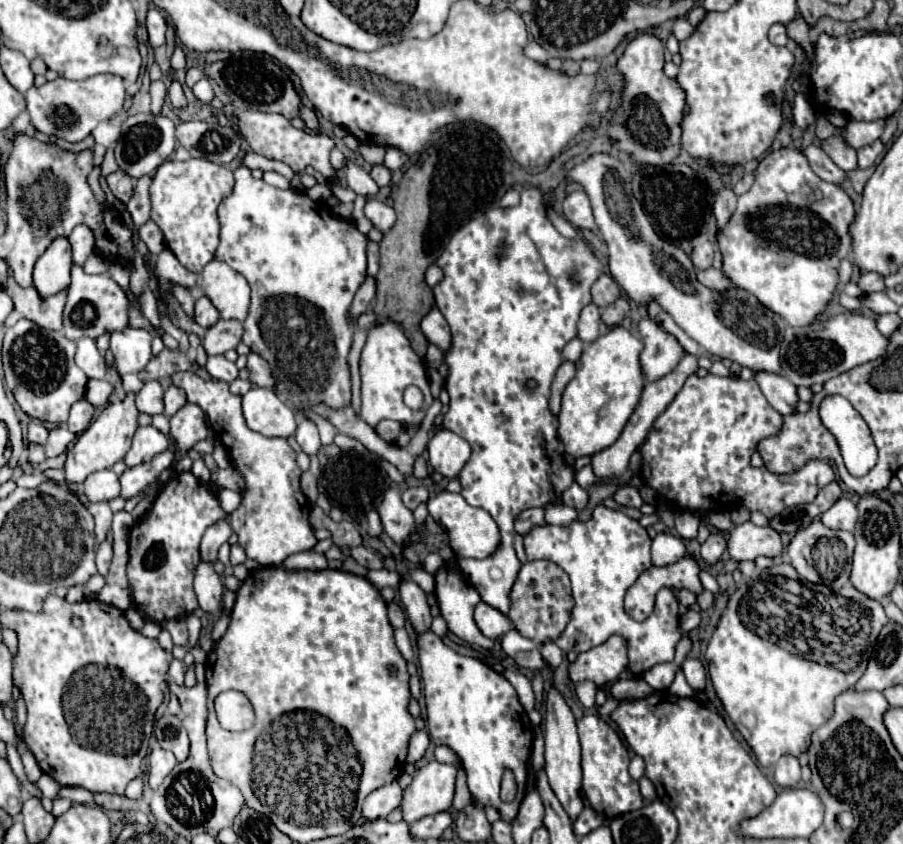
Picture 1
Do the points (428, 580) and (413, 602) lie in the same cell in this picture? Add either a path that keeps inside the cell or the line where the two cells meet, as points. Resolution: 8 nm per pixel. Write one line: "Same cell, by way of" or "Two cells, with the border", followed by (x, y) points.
Two cells, with the border (409, 577), (412, 581), (415, 581), (427, 594)

